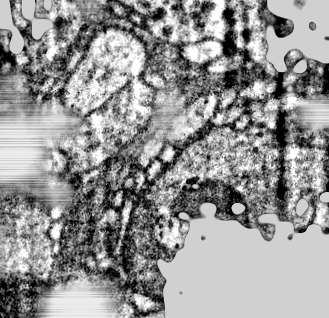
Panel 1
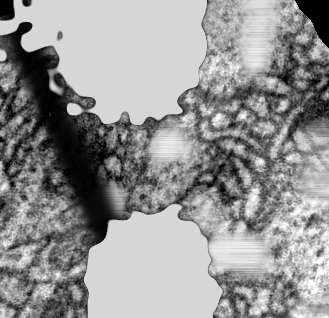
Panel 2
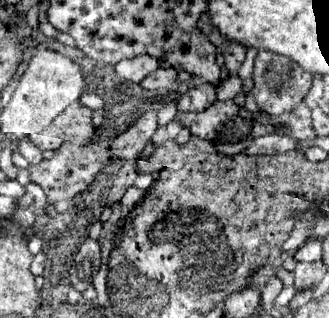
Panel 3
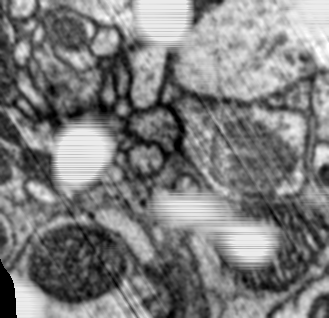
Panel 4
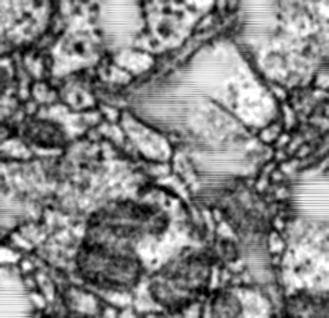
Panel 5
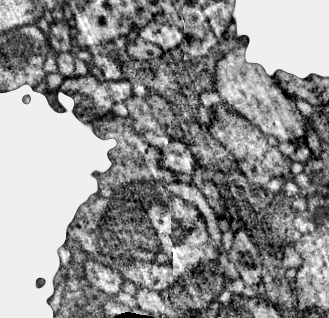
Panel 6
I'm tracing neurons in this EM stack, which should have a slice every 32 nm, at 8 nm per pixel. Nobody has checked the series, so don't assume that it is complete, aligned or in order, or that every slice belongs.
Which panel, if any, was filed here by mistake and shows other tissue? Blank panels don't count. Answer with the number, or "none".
4

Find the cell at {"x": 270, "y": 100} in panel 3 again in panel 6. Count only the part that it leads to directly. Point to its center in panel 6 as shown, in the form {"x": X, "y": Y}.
{"x": 14, "y": 60}

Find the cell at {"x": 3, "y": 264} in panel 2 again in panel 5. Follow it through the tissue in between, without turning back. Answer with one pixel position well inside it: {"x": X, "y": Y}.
{"x": 13, "y": 148}

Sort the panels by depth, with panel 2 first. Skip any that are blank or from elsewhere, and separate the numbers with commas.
2, 1, 3, 5, 6

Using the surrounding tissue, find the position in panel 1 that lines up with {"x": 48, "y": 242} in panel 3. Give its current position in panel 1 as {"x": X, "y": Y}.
{"x": 69, "y": 210}

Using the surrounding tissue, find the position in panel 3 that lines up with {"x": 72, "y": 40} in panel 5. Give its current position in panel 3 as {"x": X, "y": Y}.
{"x": 194, "y": 41}

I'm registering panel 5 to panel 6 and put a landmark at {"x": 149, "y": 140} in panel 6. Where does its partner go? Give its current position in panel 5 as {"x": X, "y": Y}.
{"x": 127, "y": 167}

